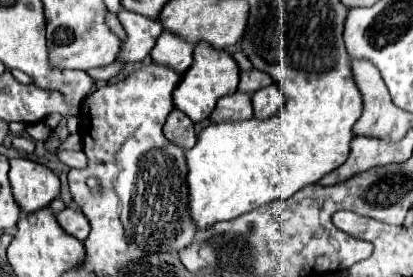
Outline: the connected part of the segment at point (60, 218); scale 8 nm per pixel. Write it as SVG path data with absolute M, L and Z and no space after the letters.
M66 207L64 211L60 211L60 213L56 215L56 221L58 221L58 225L60 225L68 235L72 235L72 237L76 237L76 239L80 239L80 241L84 241L84 239L88 237L88 233L90 233L90 225L88 225L84 213L80 213L80 211L74 211L74 209L68 209L68 207Z

